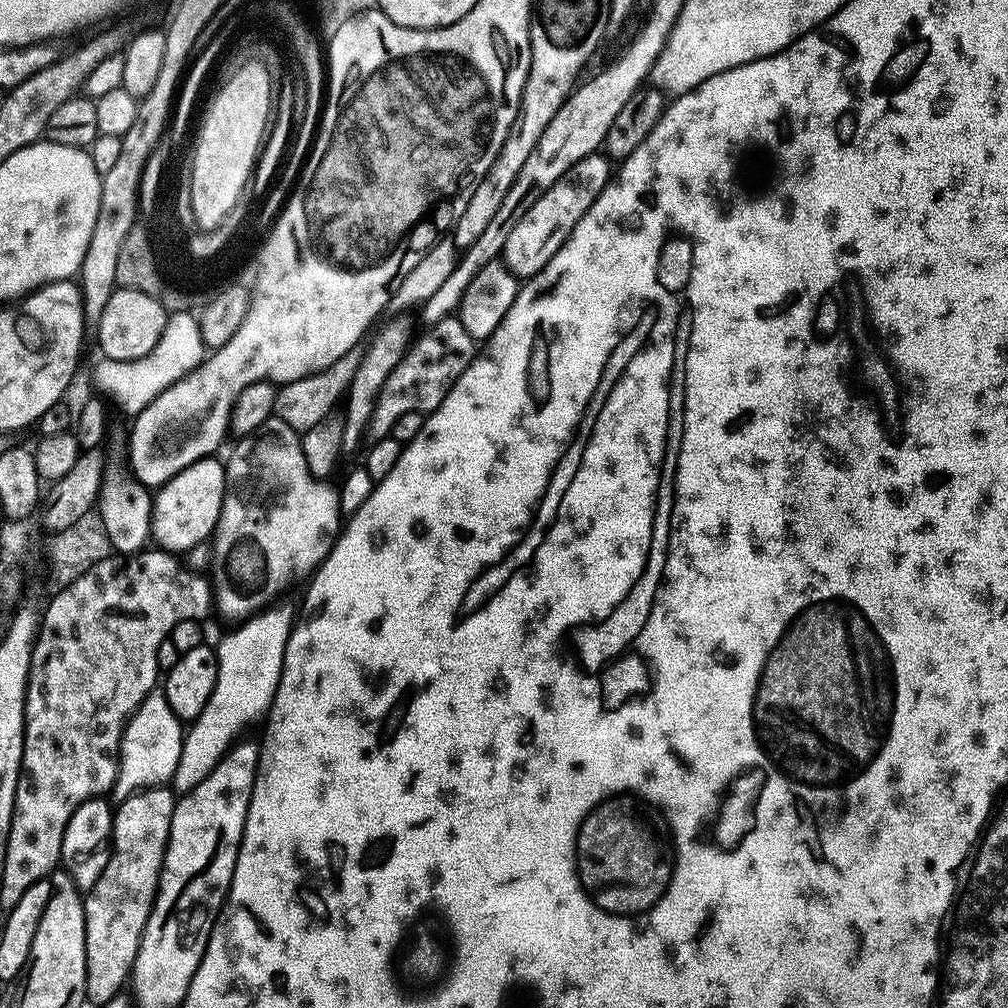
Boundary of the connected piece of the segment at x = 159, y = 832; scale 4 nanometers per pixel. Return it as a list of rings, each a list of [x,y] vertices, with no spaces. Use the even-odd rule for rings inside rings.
[[[157,786],[155,788],[146,788],[139,792],[134,792],[122,801],[119,801],[118,807],[115,809],[112,818],[112,853],[106,862],[106,870],[102,870],[102,878],[98,878],[98,882],[94,882],[94,886],[87,889],[84,896],[84,925],[86,926],[86,986],[84,987],[84,995],[89,1005],[103,1006],[106,1002],[110,1002],[110,998],[121,995],[120,988],[129,983],[132,967],[136,961],[138,954],[138,946],[140,945],[140,935],[144,932],[146,922],[152,913],[152,903],[156,900],[156,887],[160,884],[160,871],[164,868],[164,851],[168,849],[168,835],[170,834],[170,822],[172,815],[176,809],[177,797],[174,795],[173,789],[168,786]]]

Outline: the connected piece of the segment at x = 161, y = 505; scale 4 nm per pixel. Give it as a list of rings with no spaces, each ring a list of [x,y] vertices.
[[[216,458],[194,462],[174,478],[161,484],[152,503],[151,539],[157,540],[161,549],[181,554],[187,548],[209,539],[216,531],[216,523],[224,501],[225,465]]]

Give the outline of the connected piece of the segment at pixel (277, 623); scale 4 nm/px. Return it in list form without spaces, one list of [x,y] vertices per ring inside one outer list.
[[[266,608],[249,615],[243,622],[237,623],[240,625],[229,636],[222,637],[220,645],[215,645],[218,678],[214,682],[214,694],[210,694],[210,702],[206,702],[202,714],[198,714],[198,718],[191,721],[184,737],[180,761],[170,781],[171,787],[177,793],[183,794],[189,792],[194,786],[198,786],[198,782],[202,782],[202,778],[206,778],[206,774],[210,774],[210,770],[214,770],[217,762],[228,753],[234,741],[241,735],[239,732],[248,720],[254,716],[263,717],[271,705],[272,696],[276,693],[276,687],[282,674],[288,636],[294,627],[294,612],[292,616],[292,612],[288,608]]]

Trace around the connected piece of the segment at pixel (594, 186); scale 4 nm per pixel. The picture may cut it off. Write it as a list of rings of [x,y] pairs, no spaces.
[[[599,151],[591,152],[589,156],[583,156],[581,160],[574,162],[574,166],[570,166],[570,170],[566,170],[560,180],[541,191],[539,198],[513,226],[502,253],[504,263],[517,278],[538,274],[550,262],[550,258],[558,254],[574,226],[578,226],[582,214],[590,210],[598,194],[602,194],[602,190],[612,179],[614,168],[611,166],[613,167],[607,155]]]

